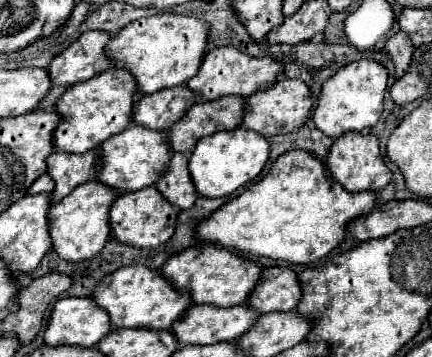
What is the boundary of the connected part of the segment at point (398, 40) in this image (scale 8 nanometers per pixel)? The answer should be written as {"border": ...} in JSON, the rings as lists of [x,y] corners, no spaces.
{"border":[[[397,31],[393,37],[387,39],[385,49],[387,49],[387,53],[391,55],[391,59],[393,59],[395,67],[397,67],[397,77],[401,77],[409,69],[411,57],[415,53],[413,43],[409,41],[409,35],[403,33],[403,31]]]}

